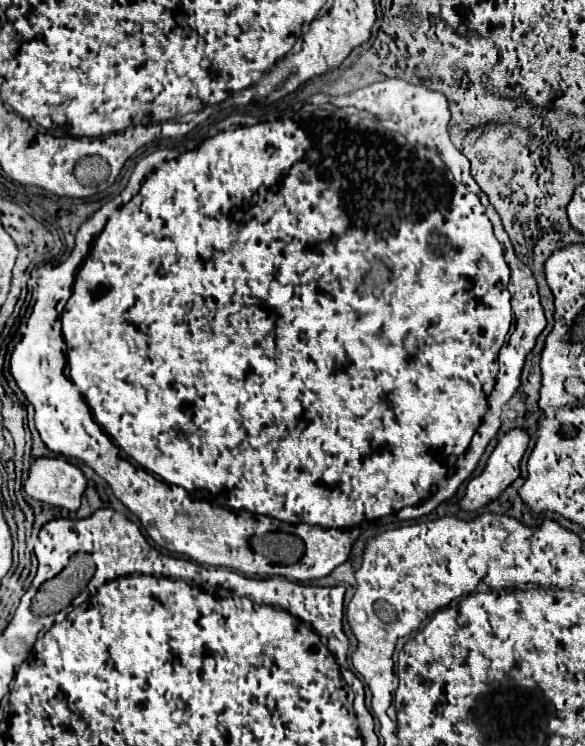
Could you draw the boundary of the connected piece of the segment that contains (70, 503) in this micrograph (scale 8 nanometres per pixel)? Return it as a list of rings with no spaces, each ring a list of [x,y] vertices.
[[[41,457],[35,459],[29,469],[25,493],[27,497],[37,499],[41,503],[77,511],[85,485],[87,479],[79,467],[71,465],[63,457]]]

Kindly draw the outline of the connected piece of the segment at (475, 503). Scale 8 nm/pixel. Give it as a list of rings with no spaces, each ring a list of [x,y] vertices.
[[[511,429],[491,453],[485,471],[467,483],[467,491],[465,497],[459,499],[459,507],[471,513],[497,499],[519,477],[519,461],[527,443],[529,435],[523,429]]]

